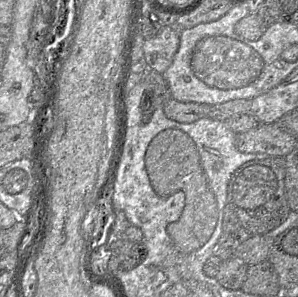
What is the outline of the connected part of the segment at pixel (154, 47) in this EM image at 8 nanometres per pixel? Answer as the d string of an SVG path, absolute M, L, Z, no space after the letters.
M177 20L175 27L164 26L157 36L145 39L143 52L148 67L164 73L173 61L179 48L179 42Z

